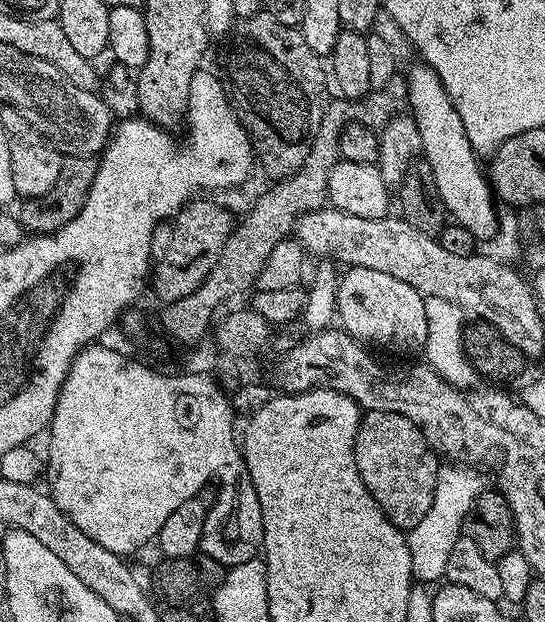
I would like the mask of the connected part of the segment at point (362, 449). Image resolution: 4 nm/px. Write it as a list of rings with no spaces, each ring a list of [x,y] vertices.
[[[372,409],[363,412],[358,423],[354,454],[364,487],[368,487],[372,499],[376,499],[395,527],[408,531],[428,515],[428,507],[432,507],[436,495],[440,457],[412,419],[404,419],[404,415],[392,411]]]

